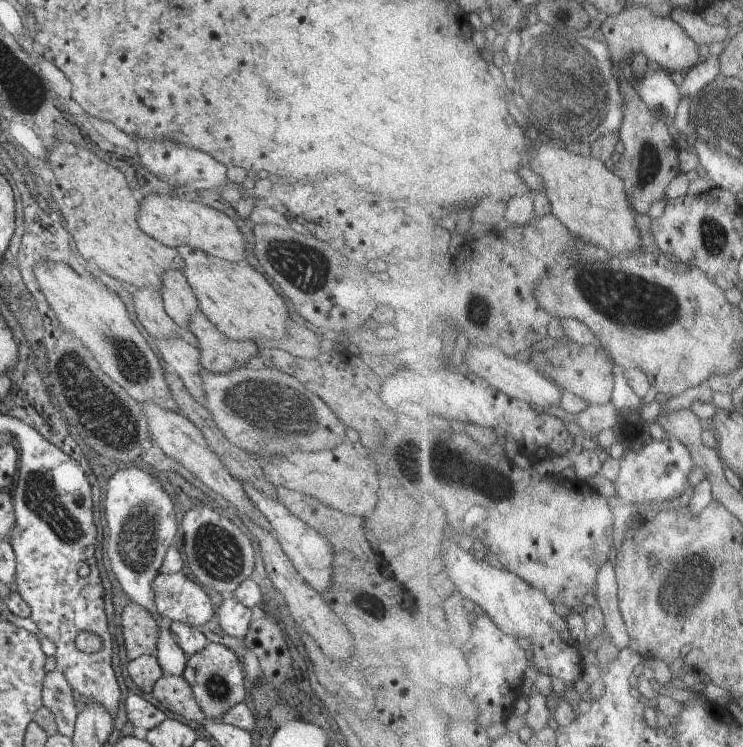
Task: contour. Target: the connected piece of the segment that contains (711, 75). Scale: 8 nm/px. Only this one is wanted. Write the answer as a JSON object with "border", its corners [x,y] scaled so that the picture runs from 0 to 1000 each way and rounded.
{"border":[[[972,74],[958,75],[941,88],[929,94],[915,103],[919,126],[929,126],[931,130],[939,127],[945,118],[958,112],[973,98]]]}

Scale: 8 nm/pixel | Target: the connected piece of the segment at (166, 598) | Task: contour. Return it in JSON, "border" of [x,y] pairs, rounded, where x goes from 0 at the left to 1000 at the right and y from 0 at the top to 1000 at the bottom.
{"border":[[[248,766],[214,767],[205,782],[207,809],[215,826],[271,841],[287,825],[287,809],[277,790]]]}

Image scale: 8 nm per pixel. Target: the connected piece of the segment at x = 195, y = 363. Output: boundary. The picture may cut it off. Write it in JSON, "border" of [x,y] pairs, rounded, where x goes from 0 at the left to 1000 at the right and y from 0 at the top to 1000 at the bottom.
{"border":[[[248,452],[211,458],[218,482],[226,487],[230,499],[238,501],[258,531],[269,541],[277,541],[269,505],[269,471]]]}

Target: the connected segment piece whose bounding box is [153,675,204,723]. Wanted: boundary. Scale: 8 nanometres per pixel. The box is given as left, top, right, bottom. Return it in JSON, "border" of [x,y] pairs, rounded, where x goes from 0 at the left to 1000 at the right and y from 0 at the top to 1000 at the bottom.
{"border":[[[221,904],[210,913],[206,928],[210,937],[234,956],[250,964],[273,967],[272,948],[266,945],[252,910],[246,906]]]}

